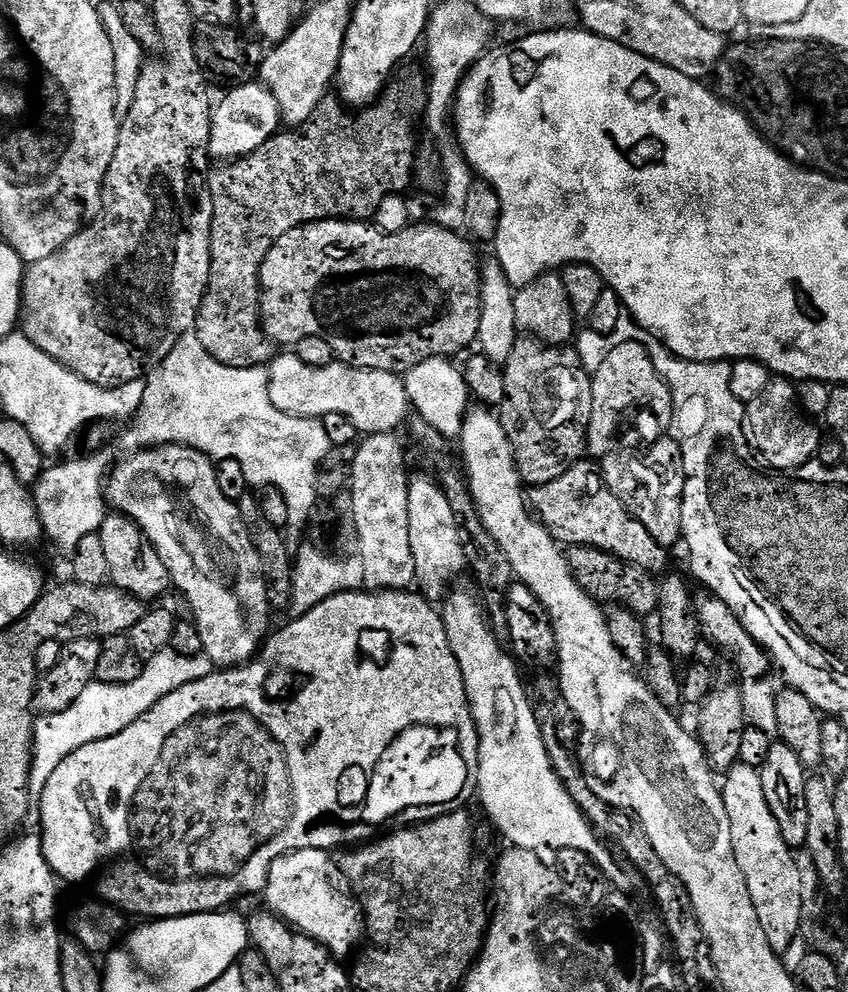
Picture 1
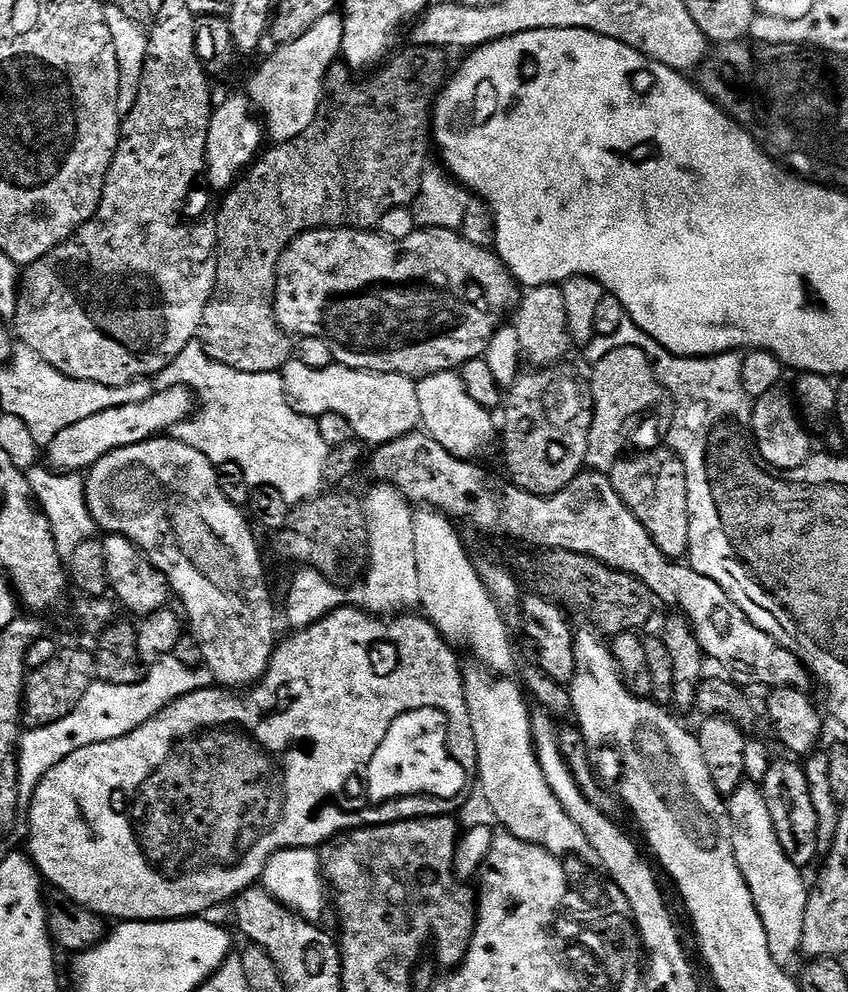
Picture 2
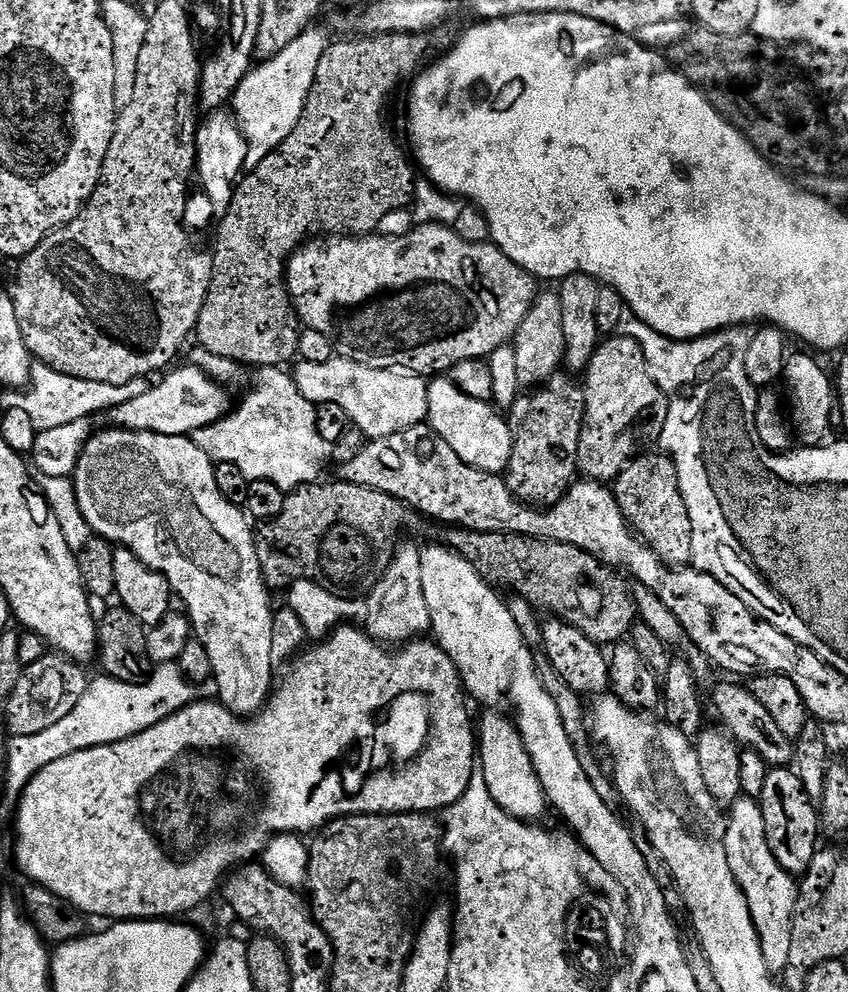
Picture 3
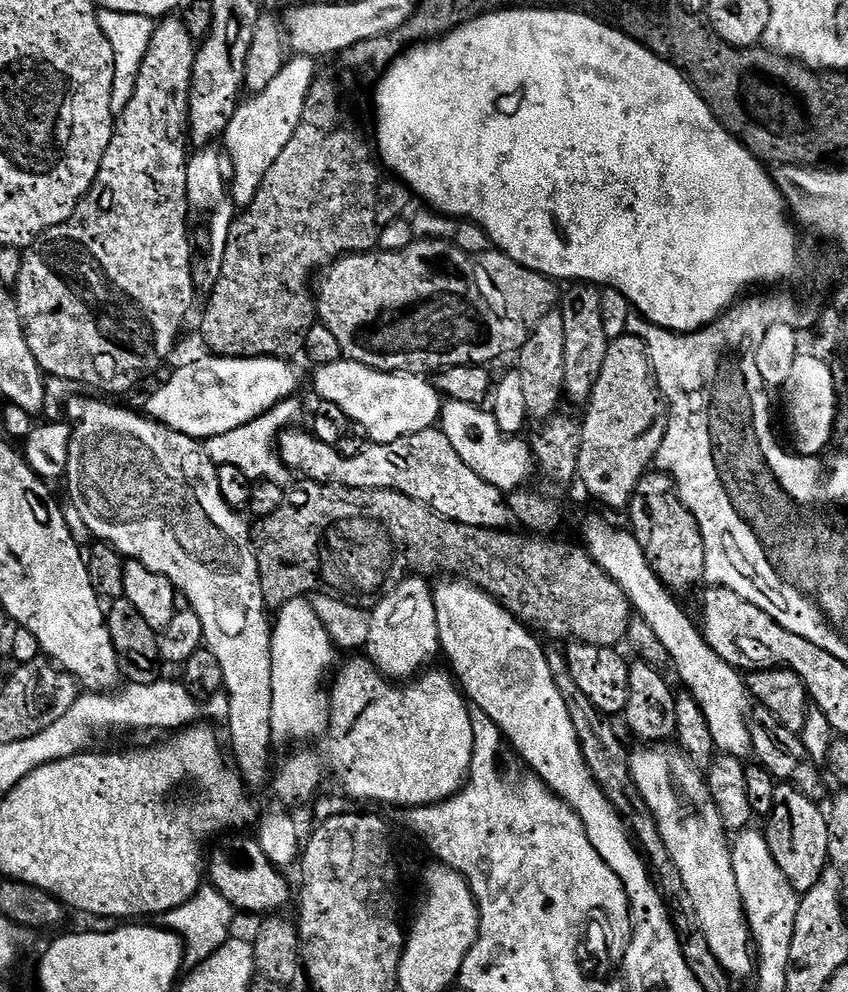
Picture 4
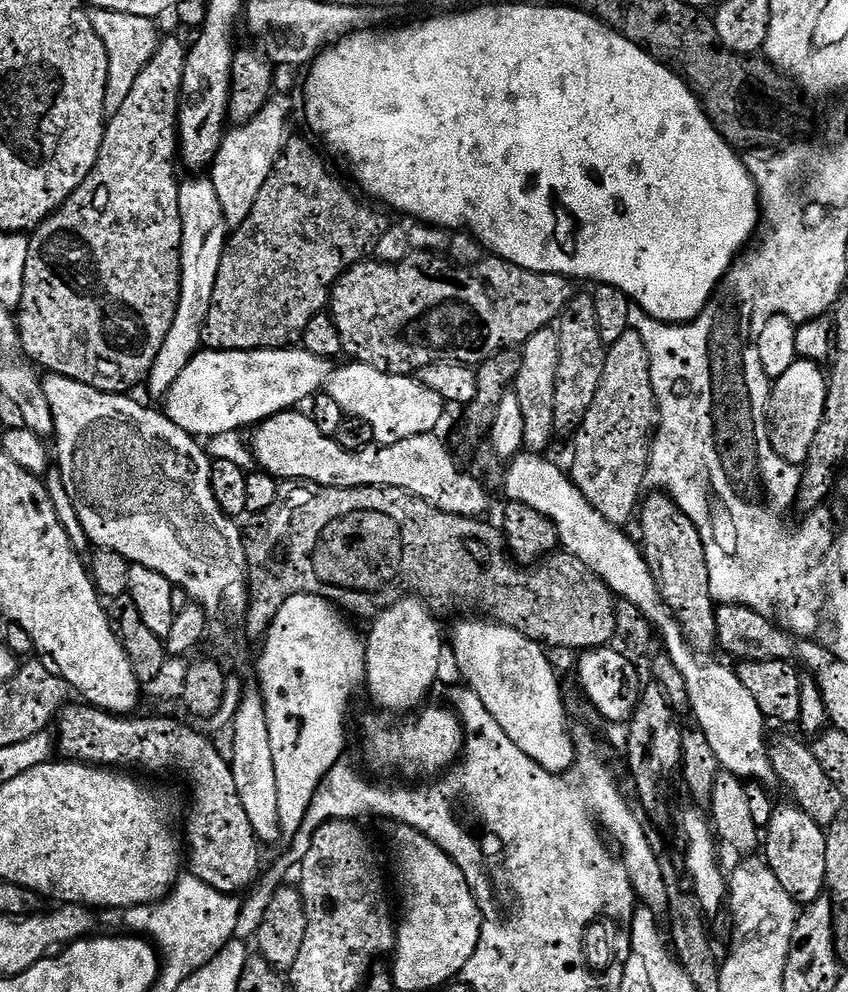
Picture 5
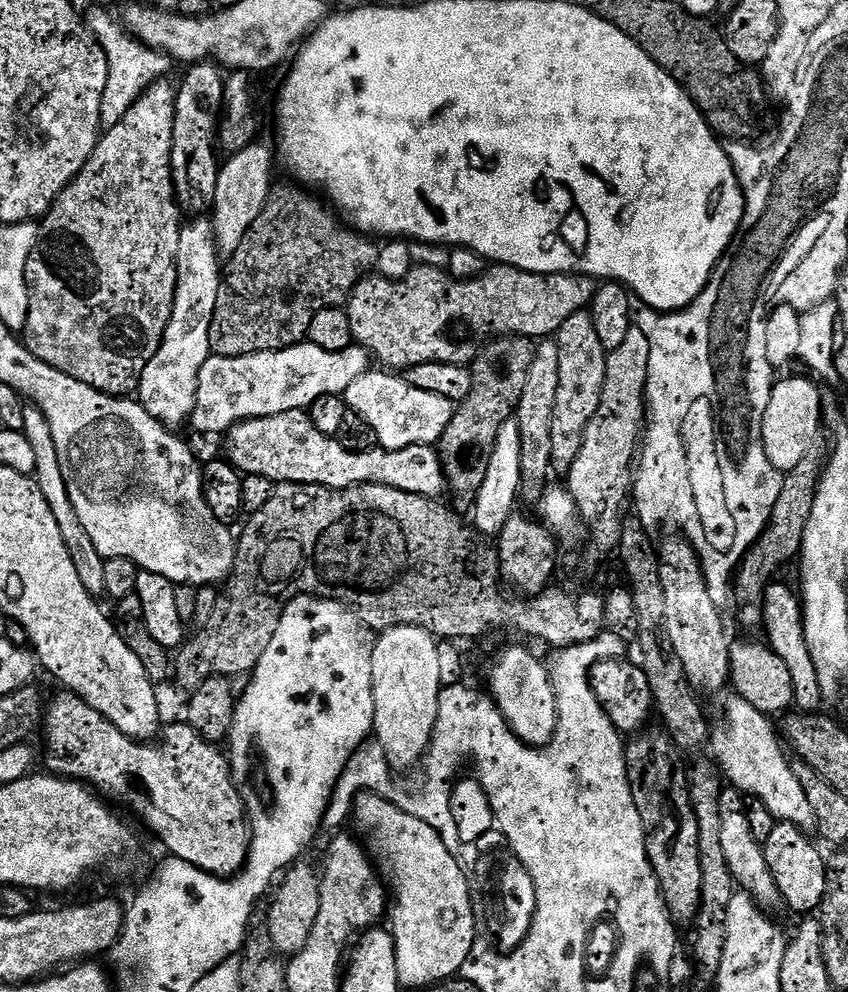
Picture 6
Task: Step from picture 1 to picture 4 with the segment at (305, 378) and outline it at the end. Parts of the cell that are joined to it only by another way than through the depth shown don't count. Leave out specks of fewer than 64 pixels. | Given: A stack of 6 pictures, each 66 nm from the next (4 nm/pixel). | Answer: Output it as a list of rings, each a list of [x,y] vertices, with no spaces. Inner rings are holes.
[[[342,358],[333,364],[321,364],[316,371],[315,395],[326,402],[334,402],[334,406],[342,406],[353,425],[359,426],[365,437],[373,444],[394,442],[398,438],[406,438],[410,434],[418,434],[422,430],[433,427],[440,419],[442,397],[436,391],[435,383],[420,374],[402,372],[379,372],[365,364]]]

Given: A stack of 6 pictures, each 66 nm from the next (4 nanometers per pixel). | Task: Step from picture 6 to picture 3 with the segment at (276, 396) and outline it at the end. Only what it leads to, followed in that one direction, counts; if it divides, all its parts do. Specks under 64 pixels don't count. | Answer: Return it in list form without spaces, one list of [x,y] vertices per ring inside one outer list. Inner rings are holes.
[[[187,366],[177,372],[169,371],[161,384],[153,383],[146,394],[130,398],[110,413],[111,423],[131,432],[157,432],[167,436],[188,436],[199,428],[210,426],[227,416],[230,411],[228,396],[219,388],[217,381],[202,368]]]

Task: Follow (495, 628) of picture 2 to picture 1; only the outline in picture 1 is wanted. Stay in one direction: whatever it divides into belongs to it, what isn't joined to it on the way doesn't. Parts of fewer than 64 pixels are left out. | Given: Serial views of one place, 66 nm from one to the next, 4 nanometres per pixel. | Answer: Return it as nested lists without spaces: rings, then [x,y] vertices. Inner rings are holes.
[[[411,477],[408,486],[408,517],[410,518],[410,550],[414,554],[415,583],[425,600],[440,602],[449,591],[448,583],[459,568],[465,567],[462,546],[458,542],[457,523],[447,502],[444,489],[435,479]]]

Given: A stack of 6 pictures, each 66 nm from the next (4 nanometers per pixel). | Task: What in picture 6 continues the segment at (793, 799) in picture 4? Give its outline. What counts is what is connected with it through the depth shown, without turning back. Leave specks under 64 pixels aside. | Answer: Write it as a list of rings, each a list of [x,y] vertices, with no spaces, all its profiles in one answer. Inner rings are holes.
[[[779,821],[770,836],[763,842],[766,864],[778,883],[784,904],[787,908],[800,913],[798,914],[800,916],[819,909],[826,888],[825,855],[820,854],[817,846],[807,836],[809,835],[803,829],[792,823]]]

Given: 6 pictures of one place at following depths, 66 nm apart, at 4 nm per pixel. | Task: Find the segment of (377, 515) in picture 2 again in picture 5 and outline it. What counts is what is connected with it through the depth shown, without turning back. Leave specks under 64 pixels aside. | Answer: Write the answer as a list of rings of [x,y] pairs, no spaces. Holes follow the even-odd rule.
[[[408,594],[371,621],[372,629],[368,636],[366,634],[366,692],[368,690],[376,699],[380,707],[377,709],[385,713],[415,713],[427,701],[424,699],[428,691],[440,676],[440,659],[446,656],[446,640],[440,637],[440,624],[428,608],[431,607],[425,601]]]

